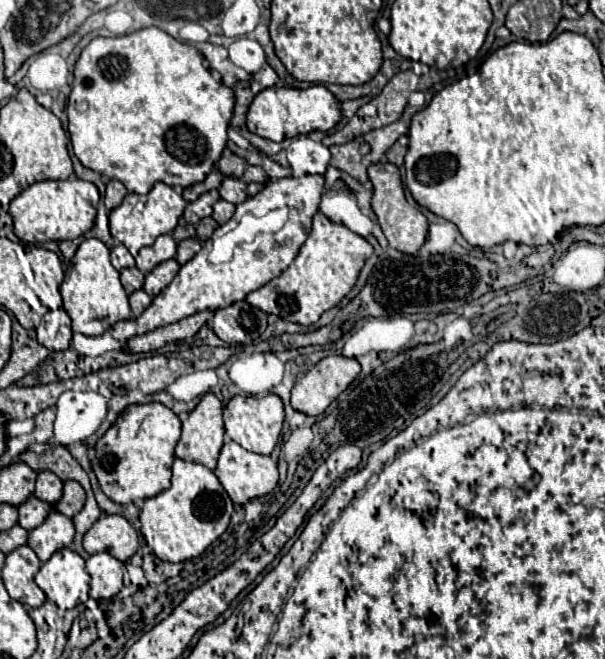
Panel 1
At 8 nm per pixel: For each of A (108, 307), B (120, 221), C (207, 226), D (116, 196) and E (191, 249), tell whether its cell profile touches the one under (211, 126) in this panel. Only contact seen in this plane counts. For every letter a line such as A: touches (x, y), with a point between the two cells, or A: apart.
A: apart
B: touches (153, 186)
C: apart
D: touches (119, 182)
E: apart

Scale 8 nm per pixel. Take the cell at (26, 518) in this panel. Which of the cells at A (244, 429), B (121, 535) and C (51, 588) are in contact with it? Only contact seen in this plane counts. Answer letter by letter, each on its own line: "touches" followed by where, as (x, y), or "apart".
A: apart
B: apart
C: apart

